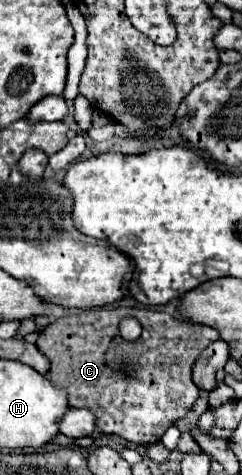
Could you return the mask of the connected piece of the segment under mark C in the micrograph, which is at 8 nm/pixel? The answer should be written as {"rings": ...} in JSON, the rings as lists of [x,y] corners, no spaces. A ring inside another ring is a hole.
{"rings":[[[90,308],[84,310],[84,316],[68,316],[54,322],[54,326],[40,334],[38,348],[52,362],[52,370],[48,374],[50,382],[66,390],[70,408],[86,408],[94,412],[98,432],[114,434],[134,444],[154,444],[162,438],[164,430],[184,418],[196,402],[198,388],[192,384],[190,370],[198,354],[214,340],[218,340],[216,330],[176,320],[166,312],[146,308]],[[126,316],[136,316],[142,324],[142,336],[136,342],[120,338],[118,322]]]}

